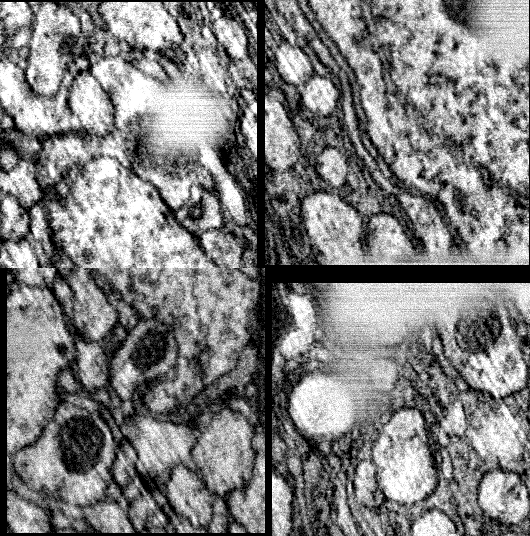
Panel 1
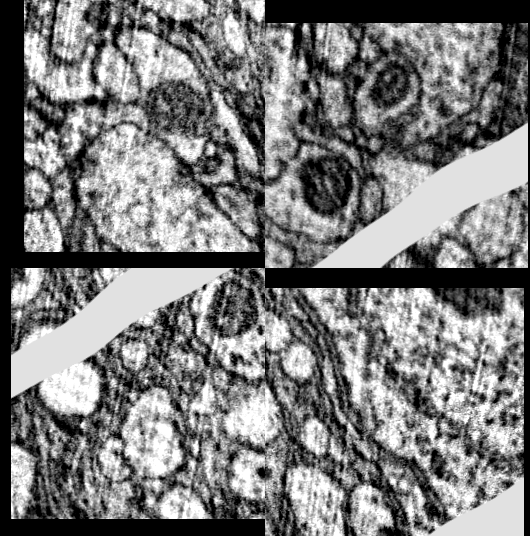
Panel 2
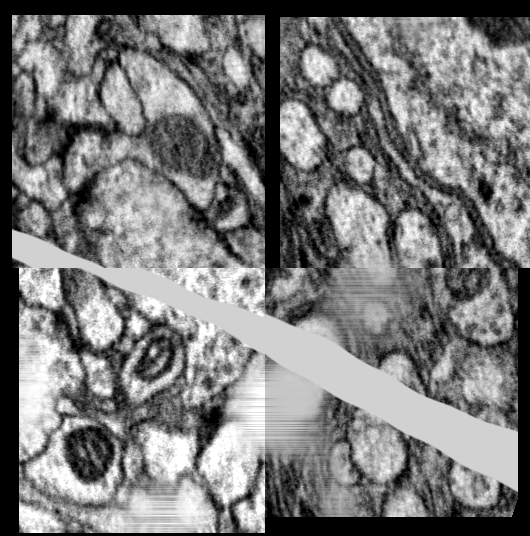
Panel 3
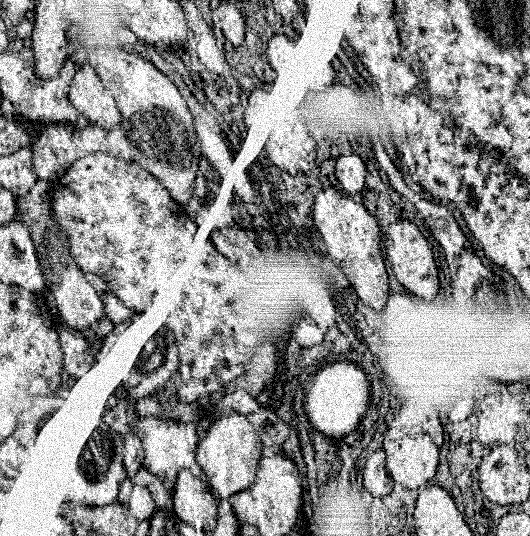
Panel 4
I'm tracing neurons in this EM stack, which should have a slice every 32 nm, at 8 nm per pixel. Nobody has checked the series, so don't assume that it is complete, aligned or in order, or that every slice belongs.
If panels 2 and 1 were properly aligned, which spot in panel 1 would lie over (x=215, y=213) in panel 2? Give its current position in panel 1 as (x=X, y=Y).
(x=204, y=259)

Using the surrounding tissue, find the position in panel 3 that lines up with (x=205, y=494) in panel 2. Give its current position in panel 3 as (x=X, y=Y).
(x=427, y=501)

